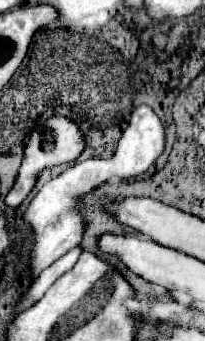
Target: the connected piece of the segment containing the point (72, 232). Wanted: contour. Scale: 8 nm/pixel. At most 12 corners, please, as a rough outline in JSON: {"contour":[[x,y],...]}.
{"contour":[[135,107],[111,160],[91,158],[49,180],[23,222],[29,278],[81,242],[77,198],[147,172],[165,126]]}

